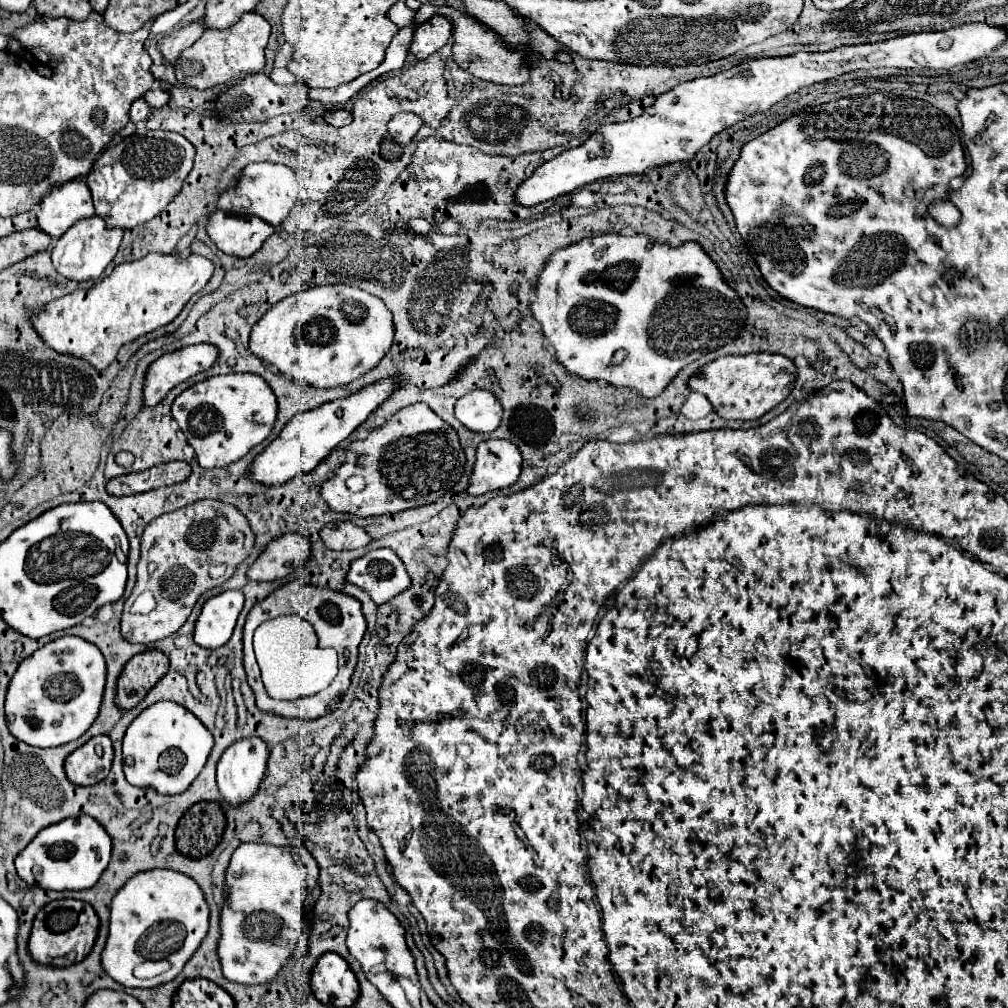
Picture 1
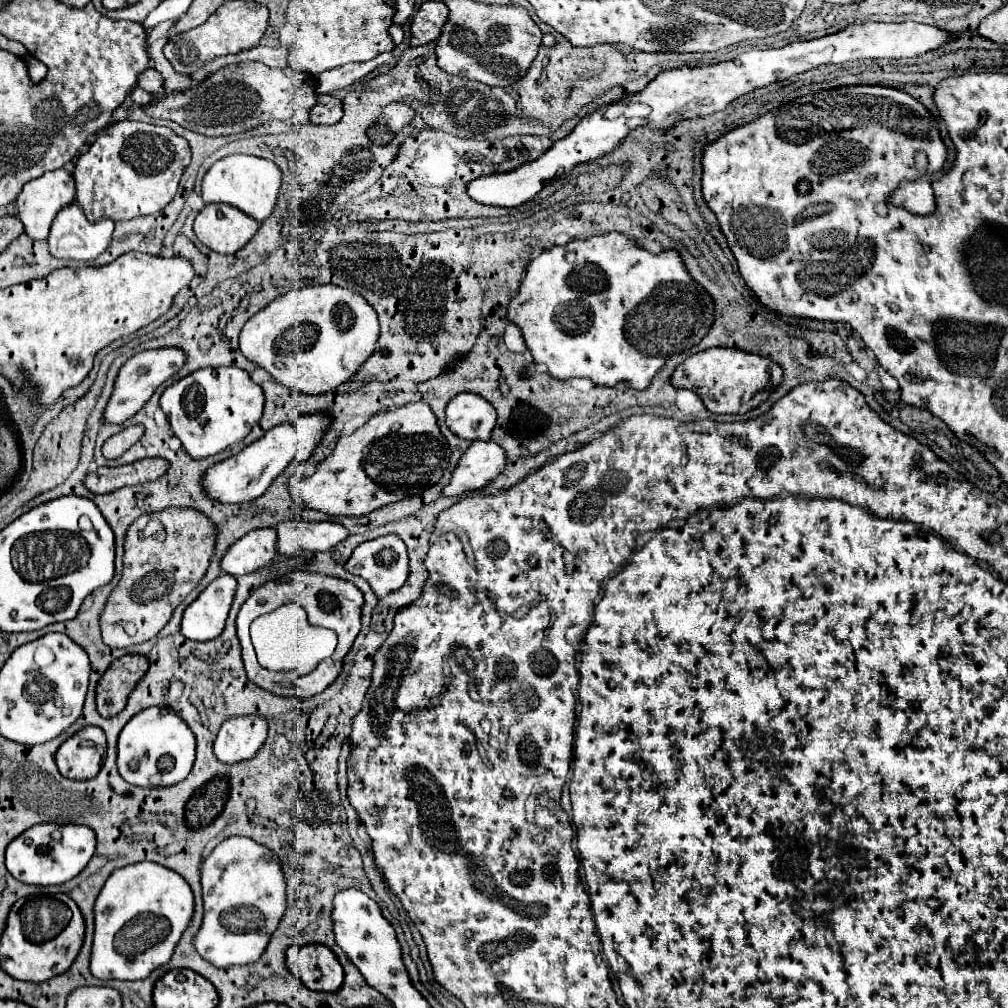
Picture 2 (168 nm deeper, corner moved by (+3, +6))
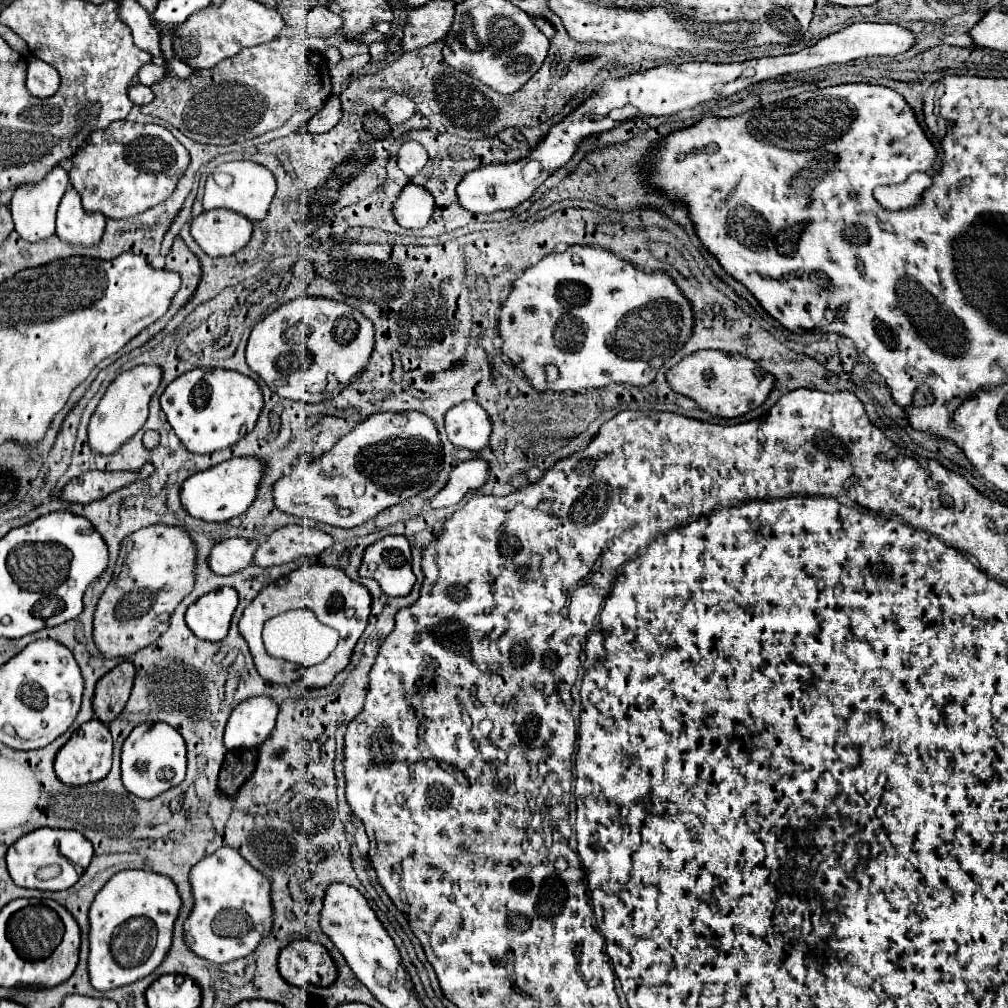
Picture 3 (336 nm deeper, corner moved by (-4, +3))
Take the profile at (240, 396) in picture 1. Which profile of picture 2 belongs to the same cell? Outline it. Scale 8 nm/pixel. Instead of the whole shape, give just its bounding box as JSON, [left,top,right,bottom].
[160,367,264,459]

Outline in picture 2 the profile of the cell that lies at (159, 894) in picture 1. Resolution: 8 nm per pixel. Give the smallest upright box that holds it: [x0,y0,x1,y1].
[90,861,194,981]

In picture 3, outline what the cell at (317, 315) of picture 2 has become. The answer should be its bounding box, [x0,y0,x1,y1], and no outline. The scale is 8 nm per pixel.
[247,296,373,404]

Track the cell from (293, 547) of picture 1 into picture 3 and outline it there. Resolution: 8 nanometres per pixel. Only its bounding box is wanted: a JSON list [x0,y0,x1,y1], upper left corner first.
[207,538,257,576]

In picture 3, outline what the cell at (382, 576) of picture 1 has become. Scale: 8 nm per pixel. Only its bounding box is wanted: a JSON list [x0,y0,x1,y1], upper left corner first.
[359,536,415,596]

